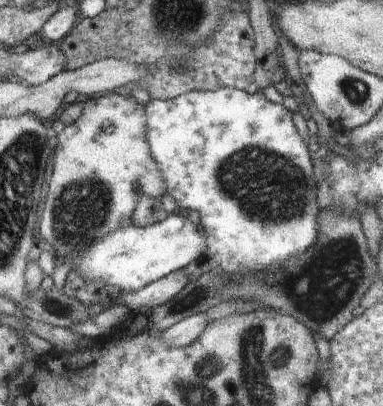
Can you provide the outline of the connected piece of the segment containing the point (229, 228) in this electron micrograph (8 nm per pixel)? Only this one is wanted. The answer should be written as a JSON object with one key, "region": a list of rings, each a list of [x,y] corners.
{"region":[[[221,87],[214,91],[191,91],[179,95],[174,99],[151,99],[144,106],[145,136],[149,152],[157,170],[163,179],[165,192],[172,196],[179,208],[196,210],[202,218],[202,228],[205,233],[206,254],[211,272],[220,275],[223,273],[228,279],[240,279],[249,273],[272,270],[275,265],[286,265],[296,259],[307,249],[310,249],[319,236],[318,180],[316,166],[311,162],[306,138],[300,136],[294,125],[293,114],[282,103],[274,103],[264,96],[262,91],[255,89],[253,92]]]}

